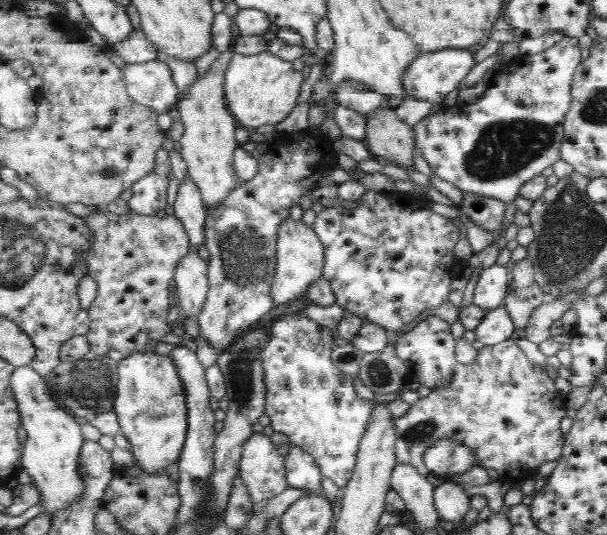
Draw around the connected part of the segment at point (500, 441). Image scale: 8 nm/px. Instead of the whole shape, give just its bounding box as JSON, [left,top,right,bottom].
[396,338,568,482]

